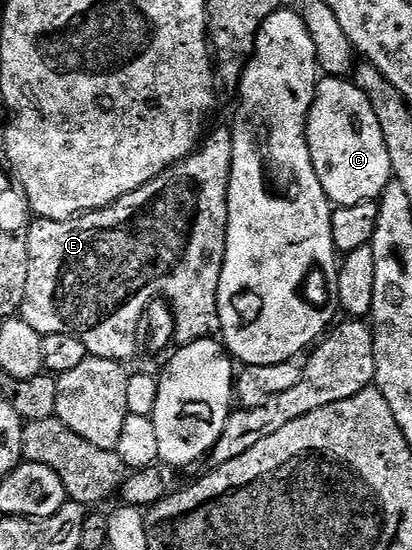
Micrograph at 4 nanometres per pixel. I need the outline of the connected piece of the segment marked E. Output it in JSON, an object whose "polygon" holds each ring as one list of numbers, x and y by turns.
{"polygon":[[214,129,191,157,176,162,162,176,138,187,138,191,130,191,130,195,122,195,112,205,81,213,68,221,45,217,33,220,28,236,26,299,19,316,34,331,41,335,75,335,86,343,91,356,128,363,136,353,148,304,163,298,176,317,177,346,219,334,218,283,226,259,232,130]]}

